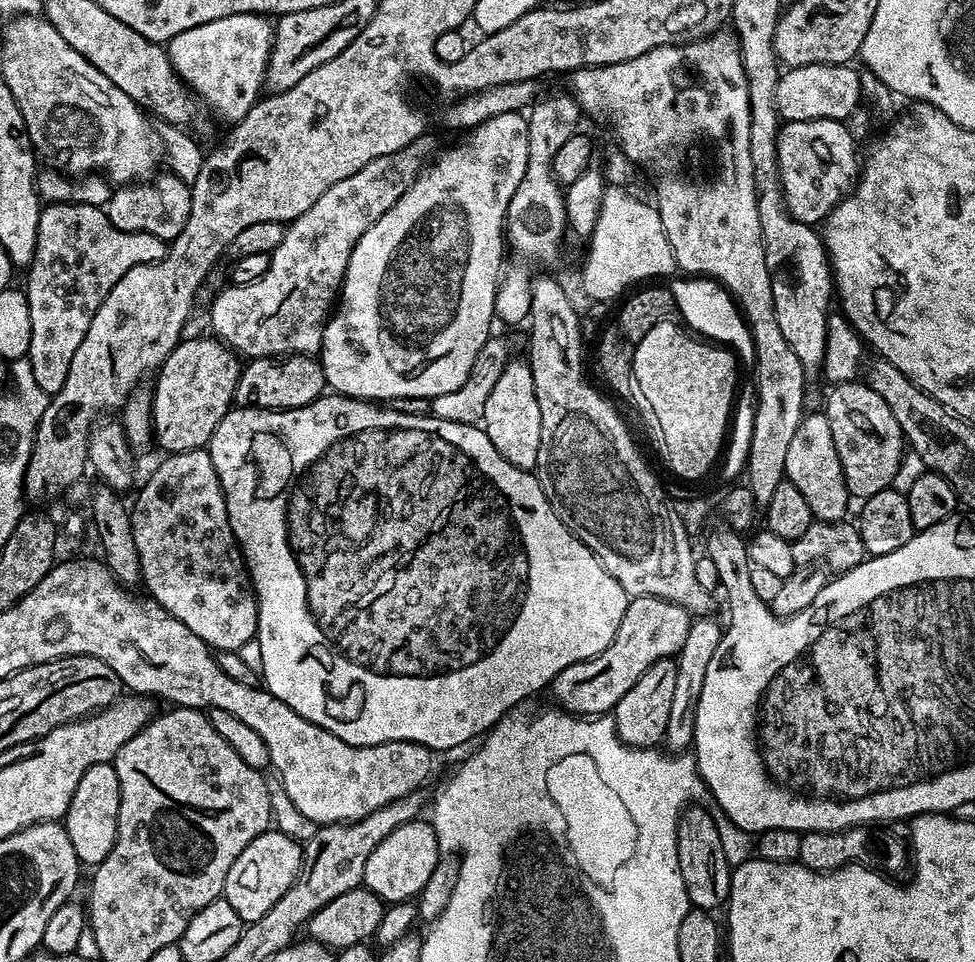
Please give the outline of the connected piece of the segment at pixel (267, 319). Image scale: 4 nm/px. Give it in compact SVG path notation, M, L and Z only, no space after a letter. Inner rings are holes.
M425 134L414 138L414 142L410 142L408 146L402 146L402 150L398 150L394 154L386 154L382 158L374 158L374 162L366 162L366 166L362 166L362 170L358 170L358 174L350 174L350 178L342 178L342 182L334 182L334 186L330 186L330 190L326 190L326 194L322 194L318 198L318 202L314 202L314 206L310 206L310 210L306 210L306 214L302 214L299 220L293 220L285 227L284 237L280 245L270 253L268 261L268 269L266 274L262 274L262 278L258 278L249 284L232 284L224 288L212 300L212 328L215 339L227 344L233 352L244 358L255 358L257 356L310 356L315 357L322 346L322 338L324 337L324 326L330 319L330 313L333 311L334 305L337 303L340 290L344 286L344 275L346 274L346 266L350 254L354 250L356 243L362 238L362 234L366 234L366 230L370 230L370 226L374 222L378 222L378 218L382 218L382 214L386 214L386 210L390 210L390 206L394 206L394 202L398 202L398 198L402 198L402 194L407 188L416 181L416 177L420 175L425 167L426 159L424 156L431 157L437 151L436 140L431 134Z

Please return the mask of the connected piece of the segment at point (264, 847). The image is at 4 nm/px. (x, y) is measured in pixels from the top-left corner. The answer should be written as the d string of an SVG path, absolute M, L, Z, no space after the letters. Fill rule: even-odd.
M269 830L258 834L258 838L254 838L254 842L250 842L250 846L246 846L246 850L234 858L230 874L226 874L223 899L228 900L234 910L238 910L245 922L262 918L262 914L266 914L266 910L270 910L270 906L274 906L274 902L278 902L278 898L290 890L300 872L301 859L301 845L296 845L286 833Z

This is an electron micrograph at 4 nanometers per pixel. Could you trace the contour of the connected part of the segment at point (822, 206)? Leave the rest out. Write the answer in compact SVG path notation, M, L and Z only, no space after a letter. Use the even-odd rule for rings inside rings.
M818 118L806 122L793 120L781 123L780 132L776 136L776 157L778 158L778 175L780 189L784 192L784 201L788 212L798 222L819 225L827 220L834 206L852 191L858 179L858 152L856 156L856 140L852 137L849 125L843 120Z

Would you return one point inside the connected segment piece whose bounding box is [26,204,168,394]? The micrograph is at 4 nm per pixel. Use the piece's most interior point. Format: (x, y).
(79, 255)

